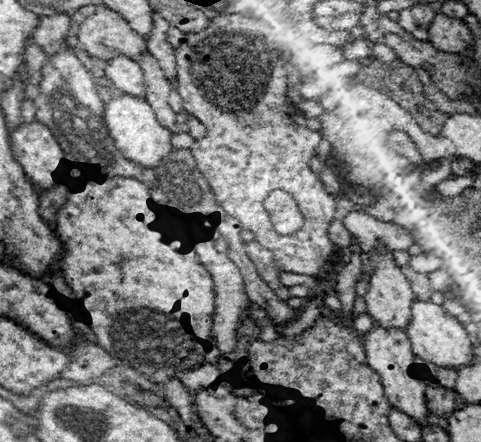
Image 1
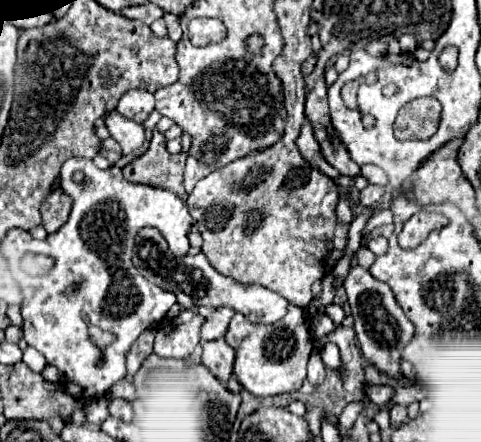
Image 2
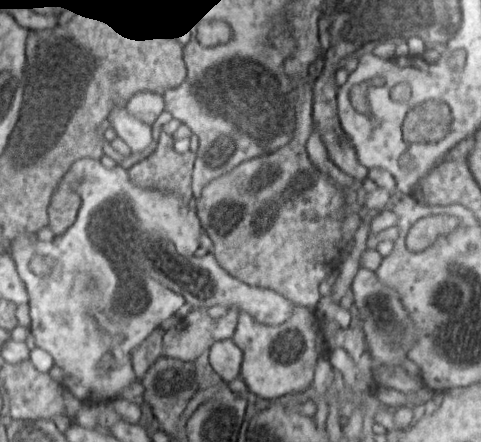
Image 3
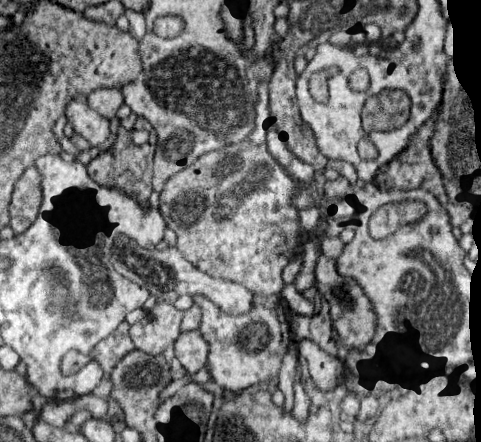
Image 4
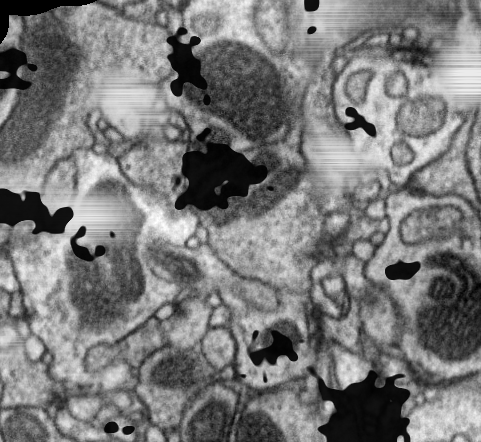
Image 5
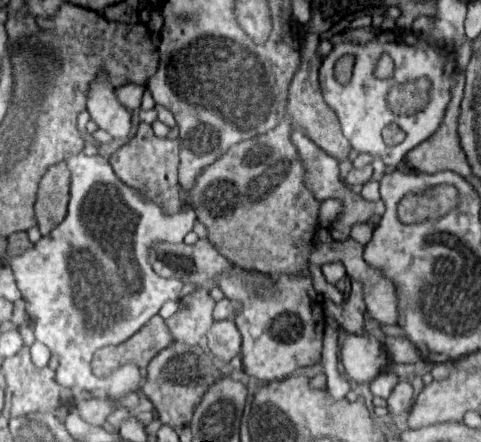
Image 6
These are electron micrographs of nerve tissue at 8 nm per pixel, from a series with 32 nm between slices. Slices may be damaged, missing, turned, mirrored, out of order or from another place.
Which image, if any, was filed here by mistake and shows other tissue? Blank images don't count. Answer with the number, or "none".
1

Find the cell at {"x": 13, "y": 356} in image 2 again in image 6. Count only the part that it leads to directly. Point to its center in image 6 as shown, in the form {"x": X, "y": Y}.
{"x": 9, "y": 343}

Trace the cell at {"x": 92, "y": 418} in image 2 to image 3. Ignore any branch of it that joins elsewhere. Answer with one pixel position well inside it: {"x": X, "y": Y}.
{"x": 109, "y": 418}

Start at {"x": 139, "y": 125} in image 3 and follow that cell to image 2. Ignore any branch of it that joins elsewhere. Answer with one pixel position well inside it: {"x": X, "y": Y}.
{"x": 131, "y": 135}

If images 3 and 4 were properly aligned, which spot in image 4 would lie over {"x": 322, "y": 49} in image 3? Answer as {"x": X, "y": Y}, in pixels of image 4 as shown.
{"x": 278, "y": 38}

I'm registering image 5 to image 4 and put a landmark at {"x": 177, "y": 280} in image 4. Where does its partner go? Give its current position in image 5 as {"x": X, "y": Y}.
{"x": 206, "y": 277}

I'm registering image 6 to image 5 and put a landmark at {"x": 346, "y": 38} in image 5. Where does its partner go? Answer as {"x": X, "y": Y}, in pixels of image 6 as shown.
{"x": 328, "y": 23}

